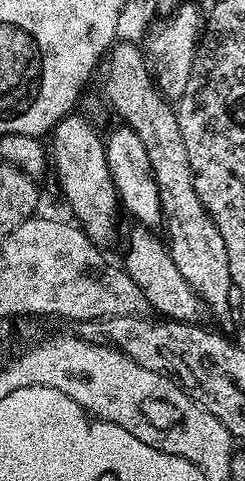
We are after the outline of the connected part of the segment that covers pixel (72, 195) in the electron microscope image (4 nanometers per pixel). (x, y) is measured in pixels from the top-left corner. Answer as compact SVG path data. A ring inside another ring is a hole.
M73 112L63 118L50 132L50 166L56 169L60 190L72 209L72 214L80 229L93 244L107 248L116 238L116 225L120 222L122 207L116 195L114 180L106 164L105 139L80 112Z

